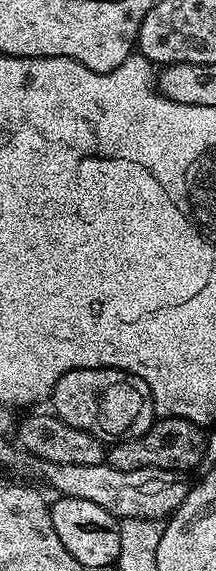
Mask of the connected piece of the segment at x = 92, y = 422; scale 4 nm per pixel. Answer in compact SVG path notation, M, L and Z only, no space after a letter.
M78 368L66 372L56 382L49 400L55 403L53 412L59 419L108 445L143 436L157 419L149 386L141 378L116 368Z

